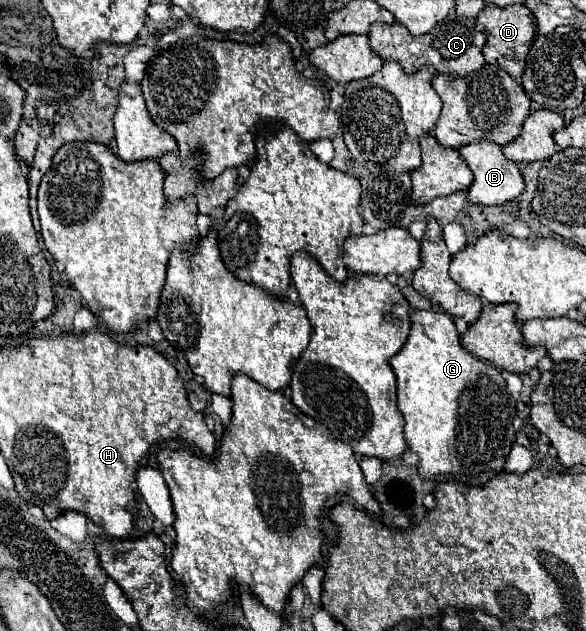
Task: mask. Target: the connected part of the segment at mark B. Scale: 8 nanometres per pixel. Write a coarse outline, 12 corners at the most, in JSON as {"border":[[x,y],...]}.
{"border":[[460,146],[474,172],[472,204],[496,206],[524,192],[524,176],[502,146]]}

